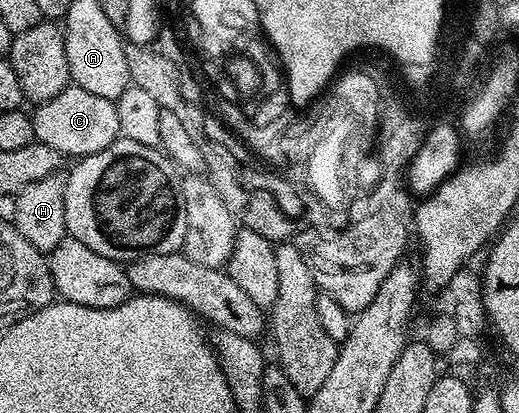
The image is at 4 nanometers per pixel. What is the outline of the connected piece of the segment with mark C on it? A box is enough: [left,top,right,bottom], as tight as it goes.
[31,85,121,157]

